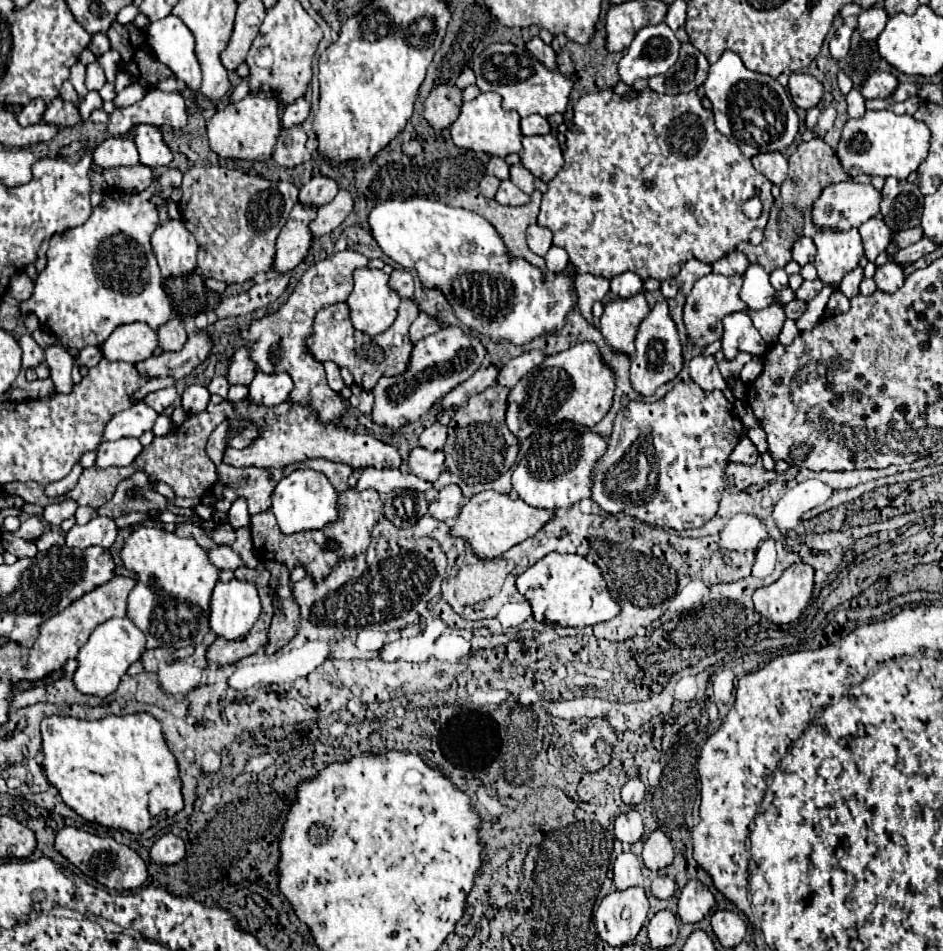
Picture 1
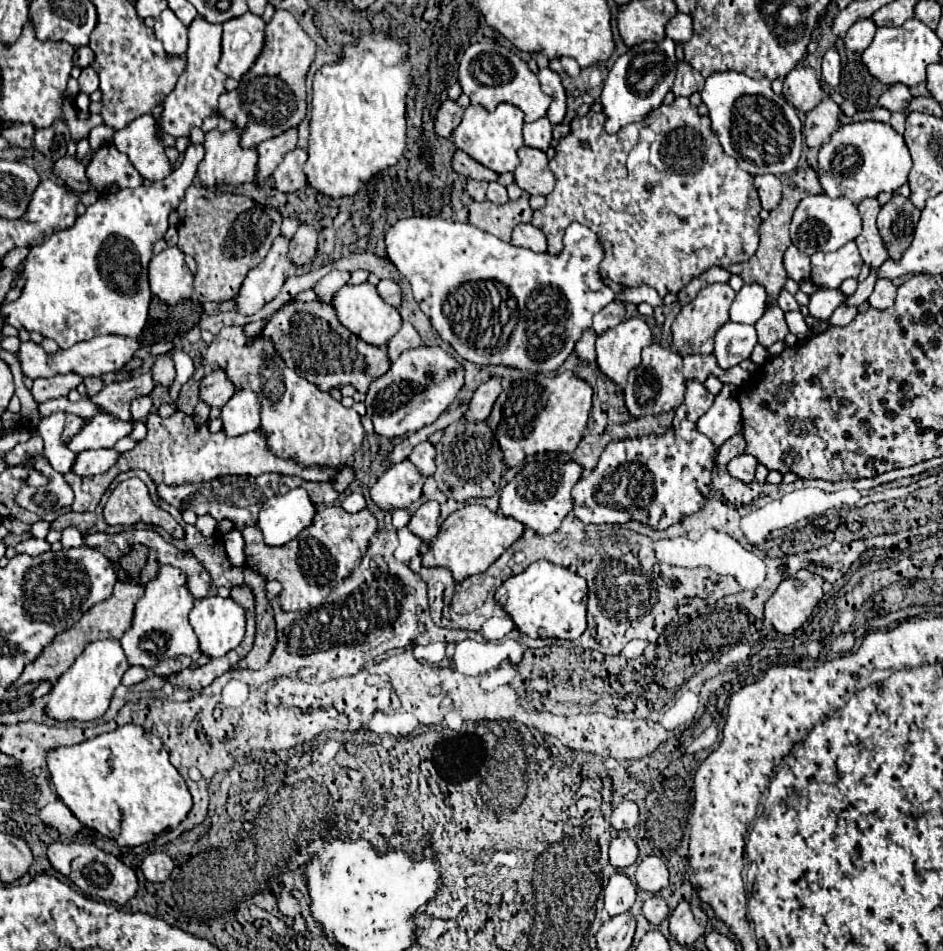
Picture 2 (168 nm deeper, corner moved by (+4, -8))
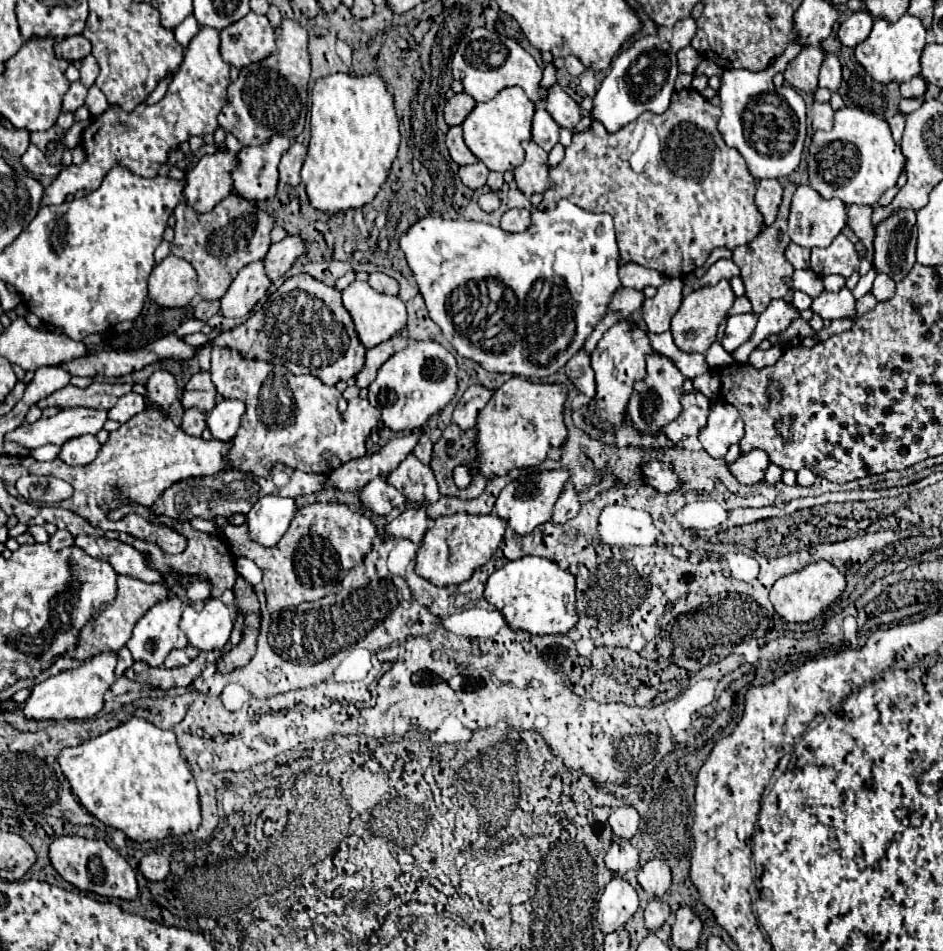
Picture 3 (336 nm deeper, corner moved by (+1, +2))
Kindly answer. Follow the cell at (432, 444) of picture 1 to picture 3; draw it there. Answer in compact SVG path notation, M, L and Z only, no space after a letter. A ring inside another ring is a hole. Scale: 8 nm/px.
M425 435L425 437L421 437L421 441L417 443L417 447L413 449L413 455L421 461L421 463L429 463L431 461L431 455L433 455L433 443L431 443L431 439Z

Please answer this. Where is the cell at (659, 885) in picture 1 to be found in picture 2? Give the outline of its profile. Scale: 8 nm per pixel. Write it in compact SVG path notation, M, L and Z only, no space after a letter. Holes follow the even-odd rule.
M652 895L652 897L644 903L642 911L644 911L644 917L646 917L652 925L660 925L660 923L668 917L668 907L666 907L666 903L664 903L664 899L662 899L660 895Z

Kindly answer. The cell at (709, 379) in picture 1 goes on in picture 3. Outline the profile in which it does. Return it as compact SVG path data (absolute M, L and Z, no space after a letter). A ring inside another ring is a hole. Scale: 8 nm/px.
M691 389L689 393L683 393L681 405L683 405L683 411L679 421L677 423L671 421L661 429L671 441L683 441L689 435L697 435L699 429L707 423L709 399L701 391Z

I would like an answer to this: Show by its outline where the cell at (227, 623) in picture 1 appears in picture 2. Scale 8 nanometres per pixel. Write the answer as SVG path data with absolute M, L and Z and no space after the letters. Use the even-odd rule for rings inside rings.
M210 595L210 597L194 603L194 609L190 611L190 625L198 637L200 653L216 659L240 645L240 641L244 639L246 617L244 617L244 609L238 603L234 603L232 599L222 599L218 595Z

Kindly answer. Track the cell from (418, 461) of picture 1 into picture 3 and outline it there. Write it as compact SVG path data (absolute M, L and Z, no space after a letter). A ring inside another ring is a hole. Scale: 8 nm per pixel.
M381 473L373 481L369 481L369 485L365 485L361 491L363 505L367 505L377 515L389 515L393 507L399 507L407 501L405 495L395 489L387 479L389 473Z

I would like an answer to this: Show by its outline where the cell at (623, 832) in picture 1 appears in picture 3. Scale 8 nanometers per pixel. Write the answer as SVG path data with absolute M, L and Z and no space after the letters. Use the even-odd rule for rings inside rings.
M615 839L607 849L605 865L617 875L625 875L627 871L637 869L637 863L639 863L639 851L627 839Z

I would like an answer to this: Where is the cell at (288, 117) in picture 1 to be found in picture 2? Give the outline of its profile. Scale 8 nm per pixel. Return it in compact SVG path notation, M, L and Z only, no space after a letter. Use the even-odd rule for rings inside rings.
M290 129L274 139L262 141L256 151L258 151L258 167L256 167L256 183L264 185L266 179L274 173L274 167L284 159L288 151L296 147L296 129Z

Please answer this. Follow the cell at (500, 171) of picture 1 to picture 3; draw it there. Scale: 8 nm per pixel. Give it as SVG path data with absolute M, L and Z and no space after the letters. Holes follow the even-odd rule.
M451 127L451 129L449 129L449 133L447 133L447 149L449 149L451 159L453 159L457 165L471 165L471 163L477 163L477 161L479 161L479 159L469 151L469 147L465 145L461 127Z

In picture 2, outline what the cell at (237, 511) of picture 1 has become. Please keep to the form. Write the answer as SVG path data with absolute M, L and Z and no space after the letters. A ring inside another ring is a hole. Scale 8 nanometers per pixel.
M232 529L230 533L224 535L224 545L226 545L226 555L234 567L244 567L246 565L246 555L244 555L244 539L240 529Z

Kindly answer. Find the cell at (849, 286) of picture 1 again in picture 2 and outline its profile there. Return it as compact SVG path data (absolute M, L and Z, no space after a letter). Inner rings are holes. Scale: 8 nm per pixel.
M842 307L842 309L836 309L836 311L830 315L830 319L826 321L826 323L828 323L828 327L826 327L826 329L848 325L848 323L854 319L854 315L856 315L856 313L858 313L858 311L856 311L854 307Z

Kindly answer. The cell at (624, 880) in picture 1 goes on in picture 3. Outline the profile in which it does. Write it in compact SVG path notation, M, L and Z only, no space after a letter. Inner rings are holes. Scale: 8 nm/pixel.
M615 875L607 883L599 901L597 921L601 931L611 933L613 929L623 927L627 919L637 911L637 907L639 907L637 891L621 875Z

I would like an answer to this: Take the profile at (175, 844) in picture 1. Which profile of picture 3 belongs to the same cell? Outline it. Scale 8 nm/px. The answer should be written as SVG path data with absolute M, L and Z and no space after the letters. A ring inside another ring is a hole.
M147 853L141 859L139 869L149 881L163 881L169 875L169 859L161 853Z

